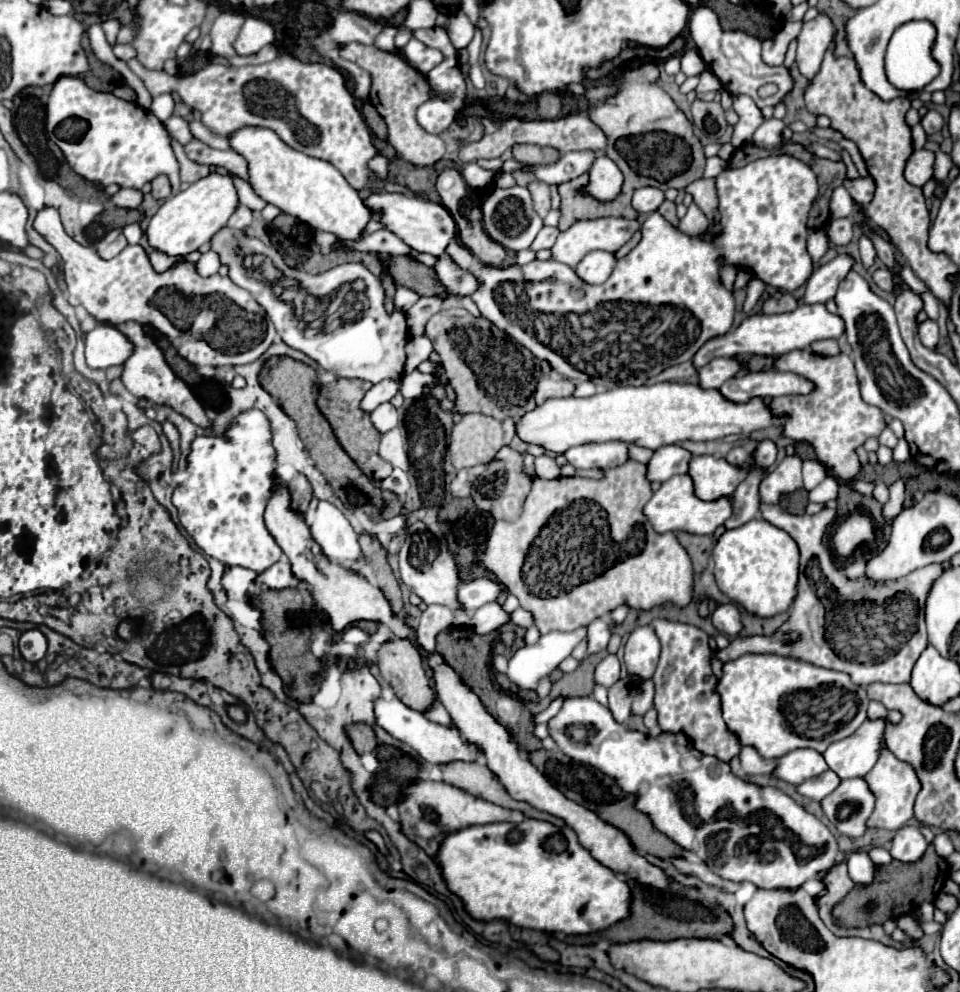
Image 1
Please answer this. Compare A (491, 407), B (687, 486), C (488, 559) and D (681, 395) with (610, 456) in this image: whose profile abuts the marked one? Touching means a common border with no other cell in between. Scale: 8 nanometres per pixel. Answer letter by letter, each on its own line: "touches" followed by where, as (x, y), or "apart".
A: apart
B: apart
C: touches (617, 466)
D: touches (596, 441)

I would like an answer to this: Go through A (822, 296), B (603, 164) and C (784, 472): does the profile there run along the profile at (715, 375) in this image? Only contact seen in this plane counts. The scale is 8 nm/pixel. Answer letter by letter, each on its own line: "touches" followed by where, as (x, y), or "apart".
A: apart
B: apart
C: apart

